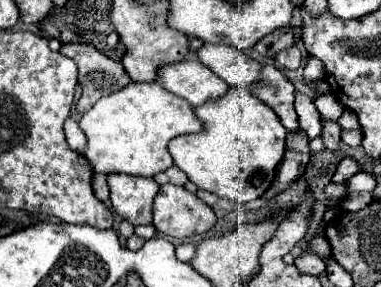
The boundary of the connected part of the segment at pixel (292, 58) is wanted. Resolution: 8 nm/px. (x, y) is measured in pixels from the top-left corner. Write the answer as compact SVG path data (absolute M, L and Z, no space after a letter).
M293 46L293 48L289 48L289 50L281 50L281 52L275 56L275 60L277 60L279 64L283 64L287 70L295 70L295 68L299 68L299 64L301 64L301 52L299 52L297 46Z

